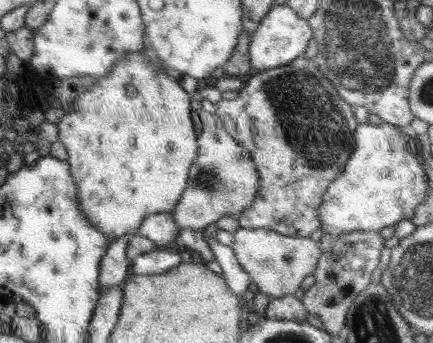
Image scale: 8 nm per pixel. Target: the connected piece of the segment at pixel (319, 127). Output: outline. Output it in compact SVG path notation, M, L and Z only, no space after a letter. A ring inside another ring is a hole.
M303 55L296 57L297 61L292 61L285 67L277 67L277 69L267 69L255 77L248 79L246 83L241 87L239 94L233 100L220 100L217 102L216 114L220 117L220 120L224 123L225 131L229 132L231 137L238 141L242 148L245 148L250 153L255 167L258 171L259 183L258 192L250 205L249 209L237 214L238 223L241 229L247 229L251 231L258 231L259 229L269 229L276 231L279 235L285 235L285 237L297 236L297 237L310 237L314 231L321 229L320 218L318 217L318 209L321 202L324 200L324 193L327 191L332 181L344 170L346 161L349 159L351 152L355 149L356 141L354 140L354 133L357 126L360 124L356 120L353 112L353 107L348 102L343 101L339 94L336 92L334 85L317 69L316 62L311 61L309 65L309 59L305 59Z

